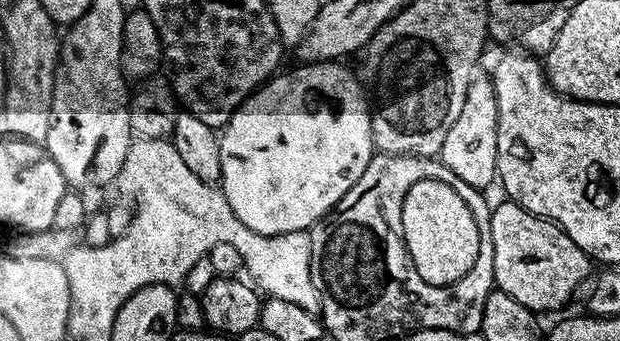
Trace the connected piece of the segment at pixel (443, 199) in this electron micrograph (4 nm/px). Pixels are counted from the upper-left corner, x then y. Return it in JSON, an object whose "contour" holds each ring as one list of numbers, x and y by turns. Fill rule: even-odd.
{"contour":[[422,179,410,187,405,202,402,203,402,234,414,269,431,286,444,288,460,281,473,268,480,256,479,223,473,218,462,193,454,185,438,182,437,179]]}

